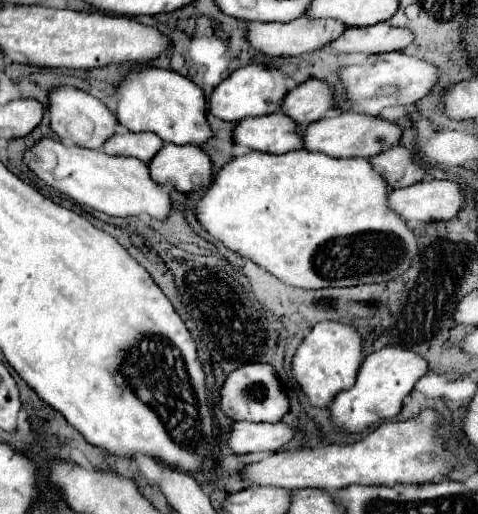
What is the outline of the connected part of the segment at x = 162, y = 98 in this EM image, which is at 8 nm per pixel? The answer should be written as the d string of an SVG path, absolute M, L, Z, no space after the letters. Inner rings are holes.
M153 66L129 70L117 86L117 100L115 116L131 132L153 132L163 142L173 144L203 144L211 138L211 128L205 120L203 90L173 70Z

